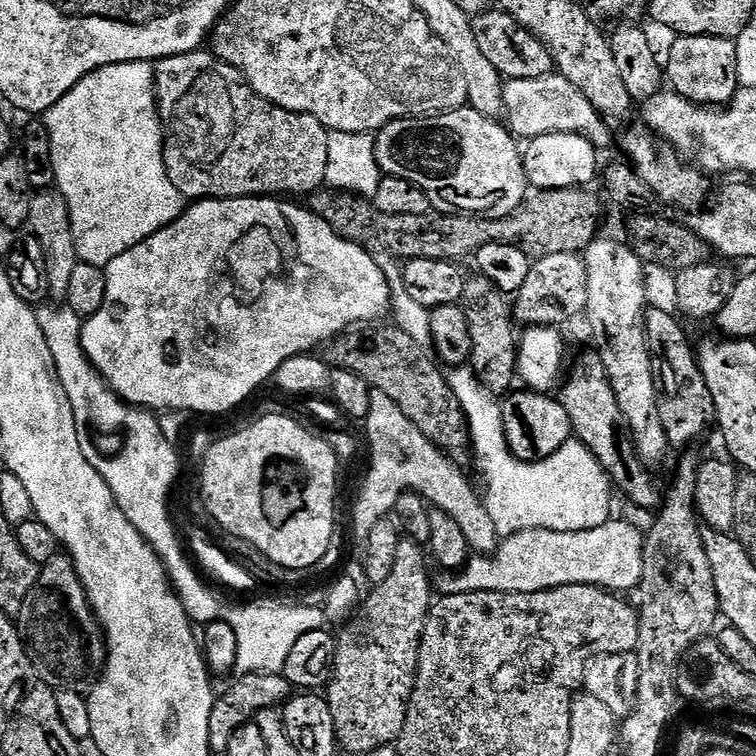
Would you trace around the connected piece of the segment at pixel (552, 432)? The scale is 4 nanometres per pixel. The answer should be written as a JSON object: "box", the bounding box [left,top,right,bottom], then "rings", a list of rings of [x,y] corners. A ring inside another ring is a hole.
{"box":[500,390,573,464],"rings":[[[512,390],[503,397],[500,409],[502,410],[502,430],[506,434],[509,450],[522,462],[533,464],[535,460],[550,458],[566,441],[573,439],[570,414],[560,404],[555,395],[547,392]]]}

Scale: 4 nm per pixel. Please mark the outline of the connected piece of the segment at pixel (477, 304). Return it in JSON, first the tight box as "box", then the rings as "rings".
{"box":[462,274,518,398],"rings":[[[472,274],[465,282],[462,307],[466,314],[466,322],[470,322],[470,342],[472,343],[472,358],[470,367],[475,372],[480,385],[500,398],[517,383],[518,369],[516,353],[518,351],[517,321],[514,319],[514,308],[509,297],[490,278]]]}

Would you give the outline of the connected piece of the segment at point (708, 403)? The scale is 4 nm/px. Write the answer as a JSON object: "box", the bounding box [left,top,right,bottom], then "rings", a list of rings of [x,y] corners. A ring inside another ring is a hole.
{"box":[644,307,716,449],"rings":[[[649,307],[644,313],[644,333],[648,339],[648,349],[652,355],[652,373],[656,383],[658,396],[658,418],[662,418],[662,430],[666,430],[666,438],[673,449],[687,449],[708,427],[713,427],[716,418],[714,398],[710,394],[710,386],[706,386],[706,378],[702,378],[702,370],[698,359],[697,349],[692,348],[681,321],[675,315],[671,316],[664,308]]]}

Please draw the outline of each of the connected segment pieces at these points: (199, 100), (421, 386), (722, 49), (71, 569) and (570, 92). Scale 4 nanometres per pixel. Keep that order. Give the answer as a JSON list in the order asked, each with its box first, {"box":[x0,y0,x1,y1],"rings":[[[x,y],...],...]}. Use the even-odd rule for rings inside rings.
[{"box":[155,50,328,202],"rings":[[[197,50],[167,56],[155,65],[156,69],[156,105],[160,111],[160,121],[164,127],[164,161],[166,162],[166,174],[170,174],[170,182],[178,186],[178,190],[184,196],[185,201],[199,202],[202,200],[237,200],[239,196],[267,196],[269,198],[300,198],[315,194],[325,187],[326,178],[326,142],[328,141],[328,129],[318,122],[310,114],[291,112],[266,98],[262,98],[255,90],[244,81],[244,75],[234,66],[219,60],[215,54],[208,50]]]},{"box":[322,324,469,462],"rings":[[[352,324],[323,345],[322,359],[329,369],[350,370],[371,384],[375,391],[386,394],[386,398],[390,398],[390,402],[394,402],[394,406],[398,406],[398,410],[402,410],[402,414],[406,414],[406,418],[410,418],[410,422],[414,422],[430,442],[438,445],[453,460],[464,462],[464,459],[469,459],[468,420],[448,384],[445,369],[425,345],[414,342],[414,338],[410,338],[399,324]]]},{"box":[666,36,740,106],"rings":[[[676,36],[666,56],[666,80],[671,91],[695,104],[723,106],[740,88],[736,40],[717,36]]]},{"box":[18,554,108,694],"rings":[[[61,554],[43,564],[36,585],[30,590],[20,611],[18,627],[28,657],[34,662],[38,674],[50,687],[61,692],[87,694],[99,682],[104,666],[108,663],[108,645],[104,642],[104,630],[90,606],[86,590],[78,578],[76,568],[72,565],[71,556]]]},{"box":[502,74,612,150],"rings":[[[559,74],[507,81],[504,85],[502,116],[508,131],[524,142],[542,134],[578,134],[586,137],[596,149],[604,150],[612,140],[609,121],[594,110],[590,98],[586,98],[586,94],[582,94],[574,82]]]}]

